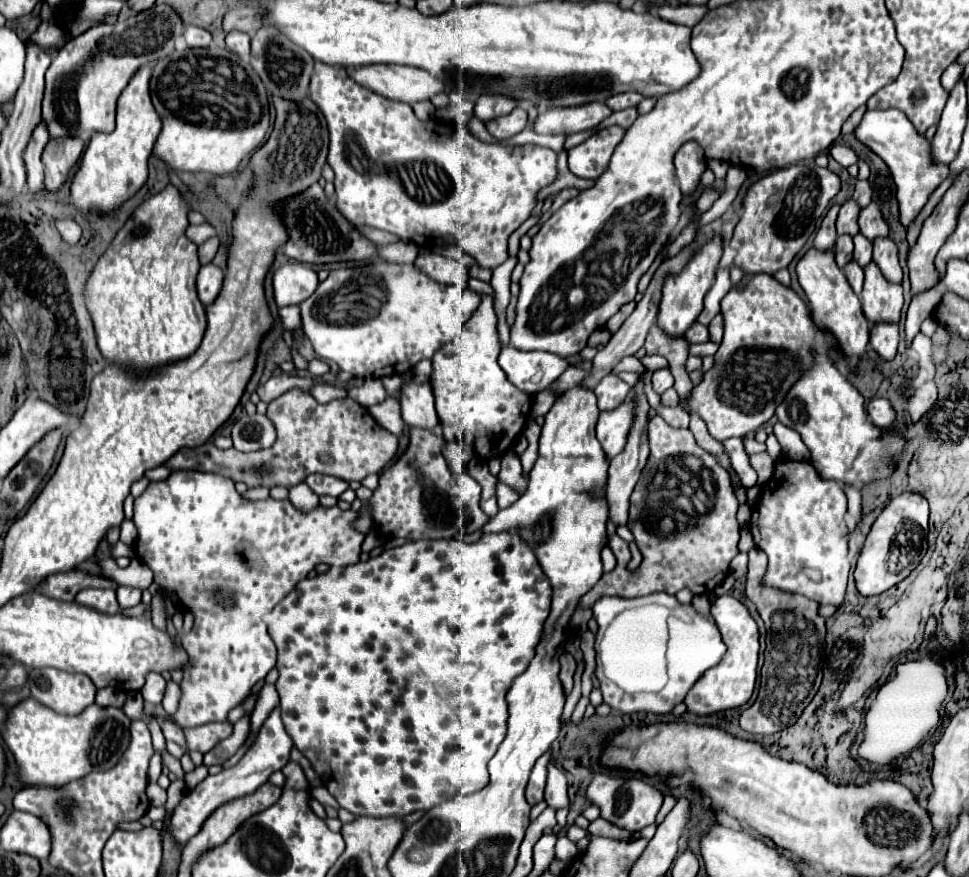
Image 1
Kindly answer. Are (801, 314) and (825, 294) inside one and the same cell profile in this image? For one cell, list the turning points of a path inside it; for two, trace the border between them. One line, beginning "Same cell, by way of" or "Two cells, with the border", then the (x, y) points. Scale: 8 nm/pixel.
Two cells, with the border (806, 300), (811, 308), (813, 319), (818, 323), (818, 326), (828, 329), (835, 336), (840, 352), (842, 352), (846, 359)

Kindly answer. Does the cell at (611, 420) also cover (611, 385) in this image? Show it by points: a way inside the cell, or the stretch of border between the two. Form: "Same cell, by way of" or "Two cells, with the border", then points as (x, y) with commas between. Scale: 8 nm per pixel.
Two cells, with the border (600, 412), (617, 410), (617, 407), (620, 407), (625, 402), (625, 399), (627, 398), (627, 395), (630, 392)

